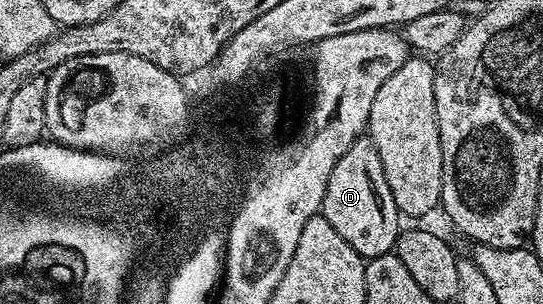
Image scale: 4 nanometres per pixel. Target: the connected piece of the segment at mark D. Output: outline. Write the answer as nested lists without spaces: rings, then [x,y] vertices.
[[[367,134],[360,136],[338,158],[338,166],[330,174],[330,182],[326,182],[326,194],[320,212],[350,242],[350,246],[360,256],[387,256],[396,247],[396,240],[402,231],[402,217],[394,202],[394,194],[390,194],[390,186],[384,183],[382,158],[378,158],[378,150]]]

